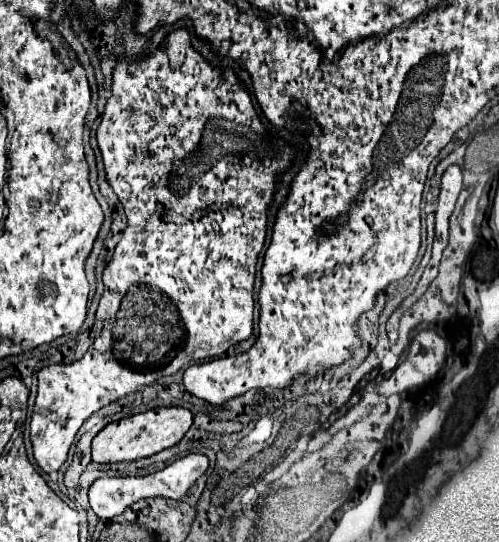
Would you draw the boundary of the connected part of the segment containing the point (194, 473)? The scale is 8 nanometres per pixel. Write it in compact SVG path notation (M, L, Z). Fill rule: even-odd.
M191 453L185 455L177 461L173 461L171 465L167 465L165 469L151 473L151 475L143 475L143 477L103 477L97 479L91 487L89 487L89 503L91 509L97 513L99 519L113 519L117 515L121 515L129 505L141 501L141 499L149 499L149 497L165 497L165 499L181 499L191 485L207 471L209 467L209 459L203 453Z

